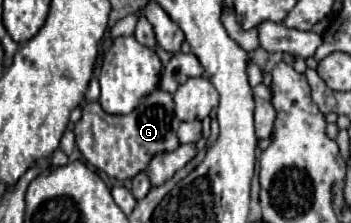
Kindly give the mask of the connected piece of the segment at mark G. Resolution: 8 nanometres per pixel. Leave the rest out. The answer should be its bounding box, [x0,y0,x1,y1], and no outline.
[76,90,180,182]

